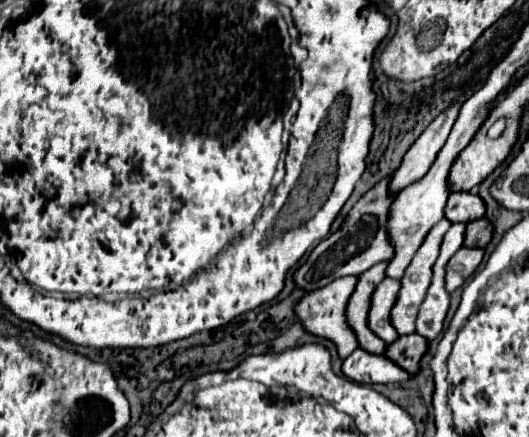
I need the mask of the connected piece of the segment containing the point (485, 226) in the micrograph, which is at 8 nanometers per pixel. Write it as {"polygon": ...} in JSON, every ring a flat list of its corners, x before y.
{"polygon":[[485,217,477,219,473,223,467,223,465,225,465,241,463,241,463,245,483,249,491,241,491,233,493,233,493,227]]}

